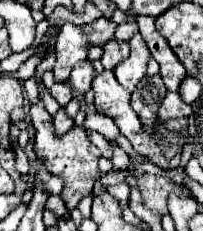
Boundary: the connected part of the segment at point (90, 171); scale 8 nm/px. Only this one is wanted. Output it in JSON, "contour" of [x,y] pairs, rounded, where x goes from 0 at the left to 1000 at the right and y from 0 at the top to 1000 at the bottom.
{"contour":[[[207,433],[148,468],[138,502],[148,502],[148,528],[158,528],[167,563],[177,563],[177,615],[167,615],[177,675],[227,710],[236,745],[256,745],[256,753],[305,771],[315,823],[305,823],[296,848],[305,848],[305,866],[315,866],[315,883],[325,883],[325,900],[345,918],[345,909],[365,909],[384,892],[384,874],[414,848],[453,840],[473,771],[502,762],[493,736],[483,736],[483,693],[502,684],[502,658],[443,615],[433,580],[404,554],[384,554],[384,545],[345,554],[345,571],[315,580],[315,589],[276,589],[266,537],[256,537],[256,502],[227,485]]]}

